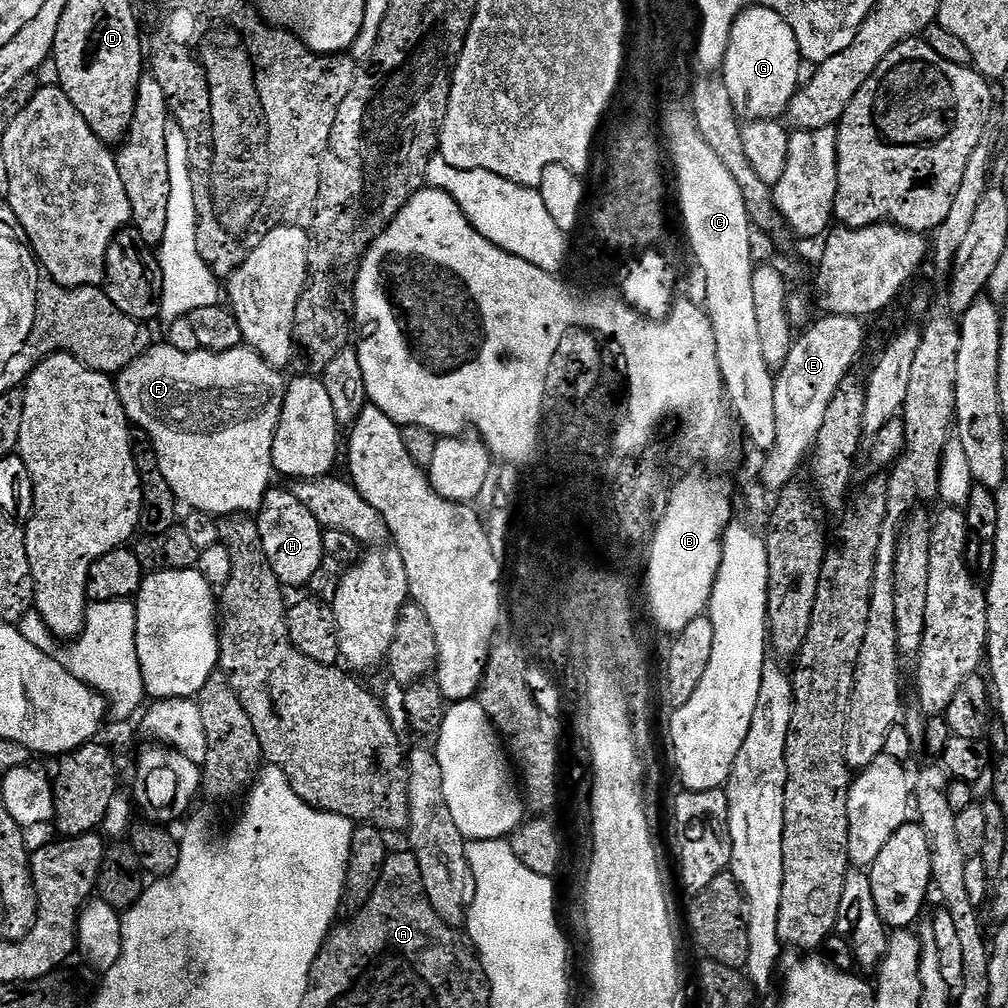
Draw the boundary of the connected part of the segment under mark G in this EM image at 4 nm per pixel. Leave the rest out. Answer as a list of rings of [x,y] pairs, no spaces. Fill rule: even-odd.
[[[755,6],[744,9],[732,24],[722,65],[722,79],[726,90],[730,90],[730,102],[736,107],[737,116],[748,122],[783,117],[792,95],[802,84],[800,64],[802,57],[798,50],[798,38],[794,38],[794,30],[790,30],[788,23],[777,12]]]

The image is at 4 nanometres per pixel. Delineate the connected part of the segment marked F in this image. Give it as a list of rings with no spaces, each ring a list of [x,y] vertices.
[[[160,342],[122,369],[114,383],[129,421],[150,438],[162,478],[170,482],[177,501],[181,505],[189,504],[187,507],[197,512],[227,518],[259,512],[262,498],[273,487],[274,434],[288,393],[284,375],[247,346],[225,352],[183,352]]]

